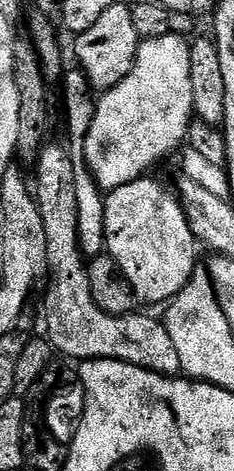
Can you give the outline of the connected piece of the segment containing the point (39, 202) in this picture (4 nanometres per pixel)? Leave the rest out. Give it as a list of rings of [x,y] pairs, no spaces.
[[[50,142],[44,143],[39,150],[39,158],[33,165],[35,184],[33,180],[33,195],[35,205],[39,208],[41,222],[45,230],[45,246],[47,247],[47,262],[45,265],[45,280],[47,276],[47,297],[43,300],[43,316],[47,319],[46,339],[52,349],[63,356],[72,356],[75,362],[84,360],[120,360],[138,368],[148,368],[151,372],[159,372],[162,376],[180,375],[181,369],[177,350],[173,346],[173,338],[169,338],[169,330],[163,325],[162,319],[150,320],[147,316],[110,316],[103,312],[95,302],[89,290],[87,264],[83,252],[79,249],[79,192],[75,189],[75,164],[71,156],[63,148],[58,148]]]

